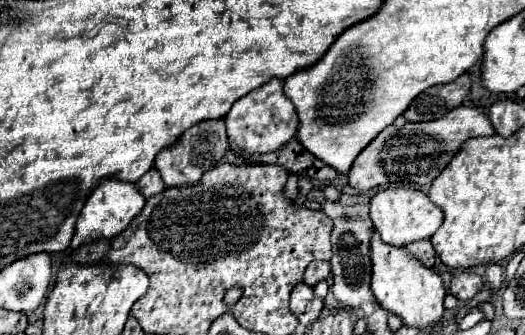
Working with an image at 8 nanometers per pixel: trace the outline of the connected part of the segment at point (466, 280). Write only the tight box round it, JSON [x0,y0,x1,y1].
[451,274,483,300]

